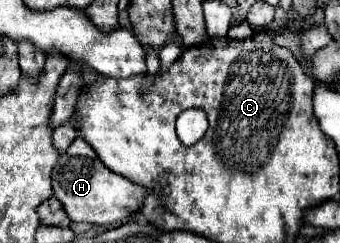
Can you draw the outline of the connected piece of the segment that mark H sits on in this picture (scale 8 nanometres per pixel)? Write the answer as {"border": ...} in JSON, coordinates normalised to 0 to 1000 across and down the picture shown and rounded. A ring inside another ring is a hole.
{"border":[[[221,576],[197,642],[209,650],[174,650],[156,700],[156,790],[162,815],[185,840],[209,914],[268,914],[297,930],[368,905],[379,881],[409,872],[432,782],[303,683],[279,617],[250,576]]]}

